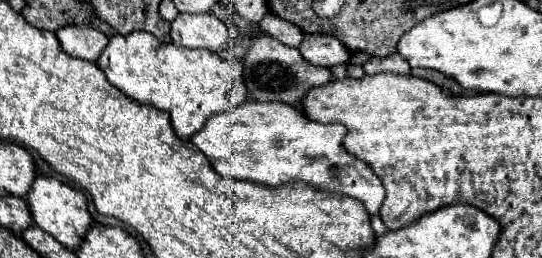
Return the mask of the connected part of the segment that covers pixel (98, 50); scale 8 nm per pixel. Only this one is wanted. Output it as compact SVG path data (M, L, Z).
M76 24L58 28L56 38L66 54L82 60L90 60L90 62L94 62L98 54L102 54L108 42L108 38L100 30L90 26L76 26Z

